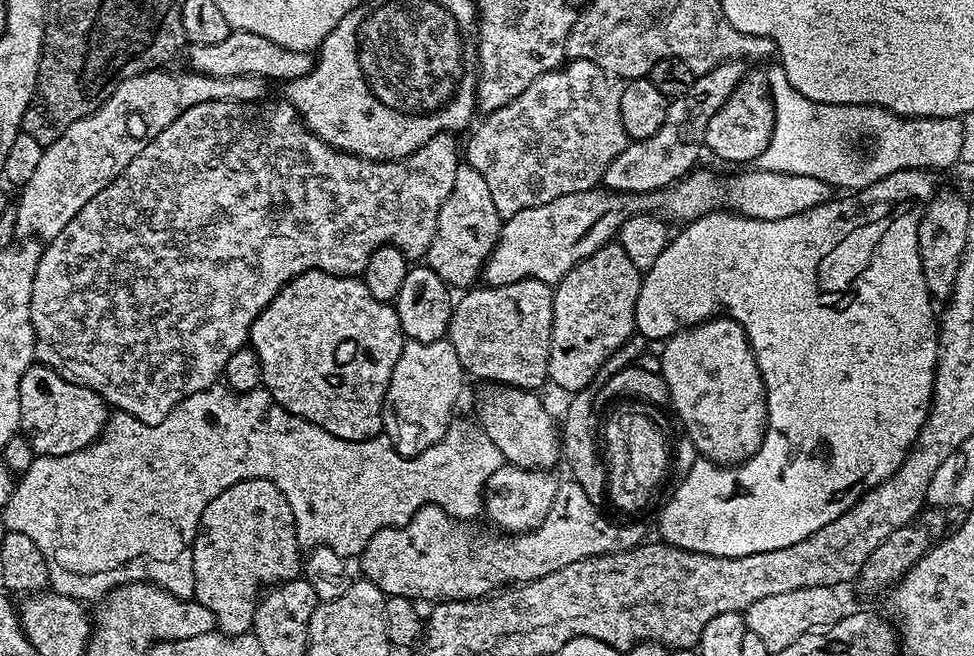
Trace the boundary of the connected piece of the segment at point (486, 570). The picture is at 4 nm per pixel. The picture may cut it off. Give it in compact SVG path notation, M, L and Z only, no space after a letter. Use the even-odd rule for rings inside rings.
M564 478L564 481L561 479L557 483L556 496L552 499L552 510L548 517L523 534L483 532L478 525L467 524L470 523L467 519L451 516L436 504L423 504L405 524L378 530L360 553L358 563L364 571L361 572L363 579L374 582L374 586L384 591L385 597L407 596L413 602L420 602L420 599L439 602L484 598L493 590L507 585L504 584L507 580L537 580L579 560L588 560L591 556L611 556L614 552L628 552L645 543L642 525L624 524L619 528L618 525L611 524L596 508L599 508L597 501L586 498L582 486L578 486L578 482L571 478Z

